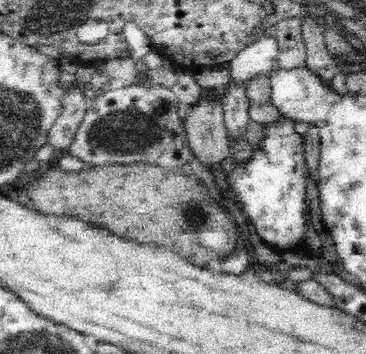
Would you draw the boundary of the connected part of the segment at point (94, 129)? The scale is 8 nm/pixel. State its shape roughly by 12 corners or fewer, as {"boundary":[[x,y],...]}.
{"boundary":[[150,79],[100,92],[68,151],[85,166],[194,158]]}

